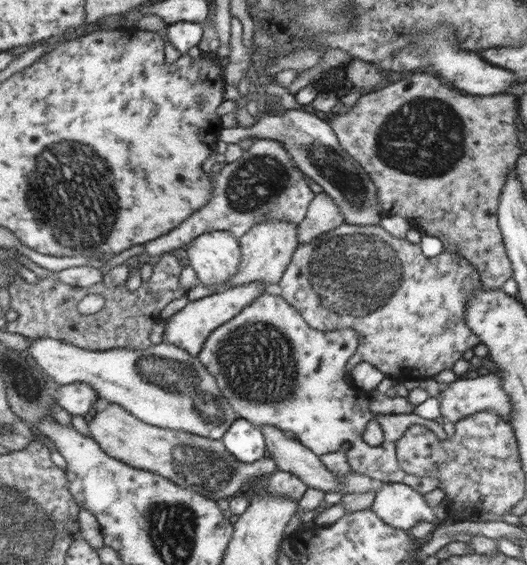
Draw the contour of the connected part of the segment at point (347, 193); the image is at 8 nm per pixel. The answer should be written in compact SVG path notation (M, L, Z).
M287 109L280 115L255 114L254 123L249 127L224 128L220 131L220 141L225 144L244 144L251 137L258 139L274 139L287 149L292 160L295 161L299 170L306 174L307 178L318 184L322 192L329 195L339 207L343 215L344 224L359 226L376 226L381 219L378 202L378 188L366 171L360 167L346 151L340 149L336 143L334 133L330 127L314 117L314 114L304 113L304 110Z

